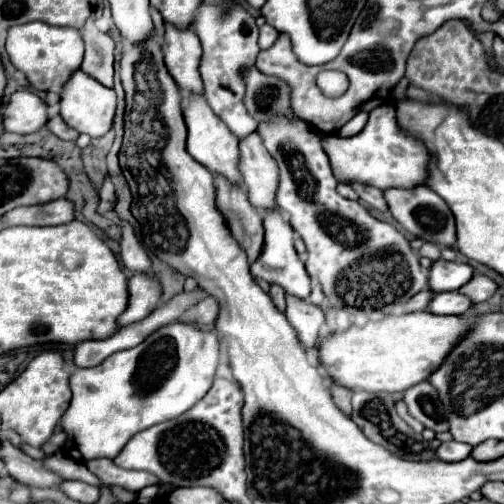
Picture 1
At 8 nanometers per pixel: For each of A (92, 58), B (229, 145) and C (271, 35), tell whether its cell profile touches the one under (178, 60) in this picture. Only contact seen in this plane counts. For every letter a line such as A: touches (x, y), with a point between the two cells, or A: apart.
A: apart
B: touches (194, 94)
C: apart

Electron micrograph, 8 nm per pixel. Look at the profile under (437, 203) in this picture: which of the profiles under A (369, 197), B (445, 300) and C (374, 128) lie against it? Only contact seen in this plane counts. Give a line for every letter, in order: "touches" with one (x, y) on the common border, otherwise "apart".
A: touches (386, 201)
B: apart
C: touches (405, 189)

